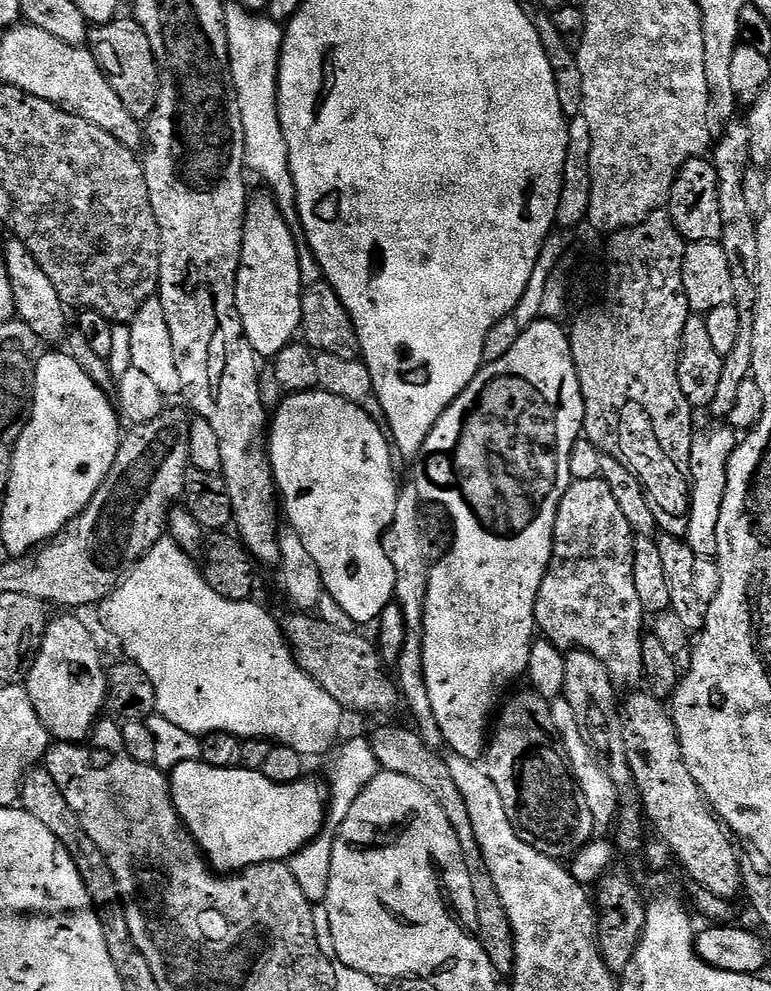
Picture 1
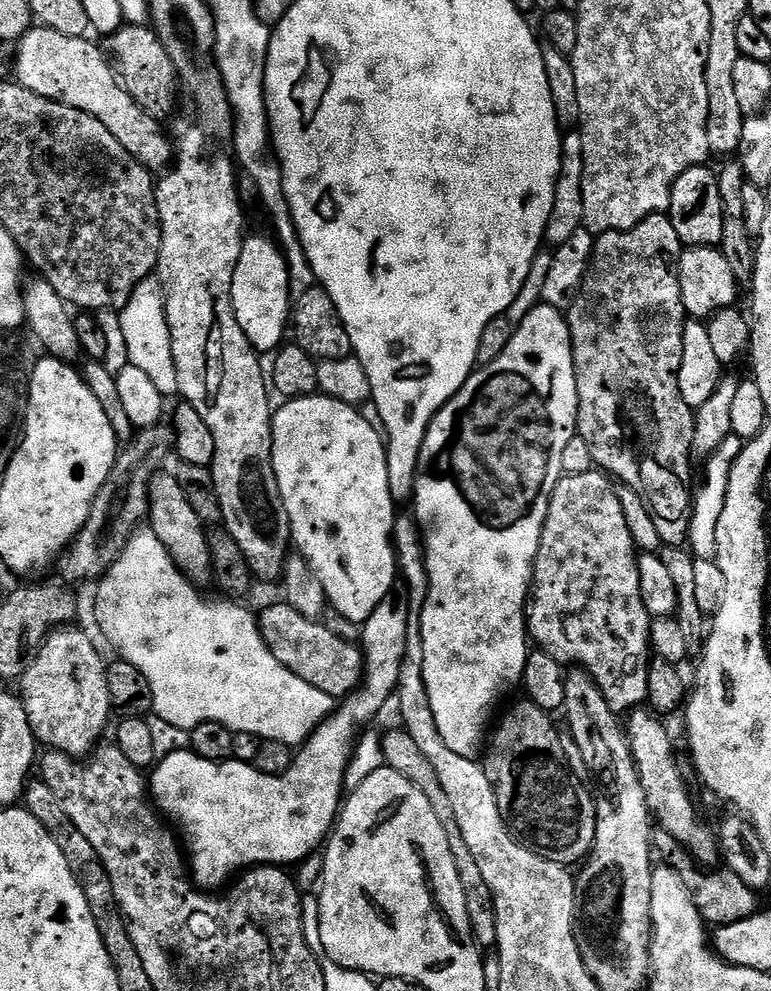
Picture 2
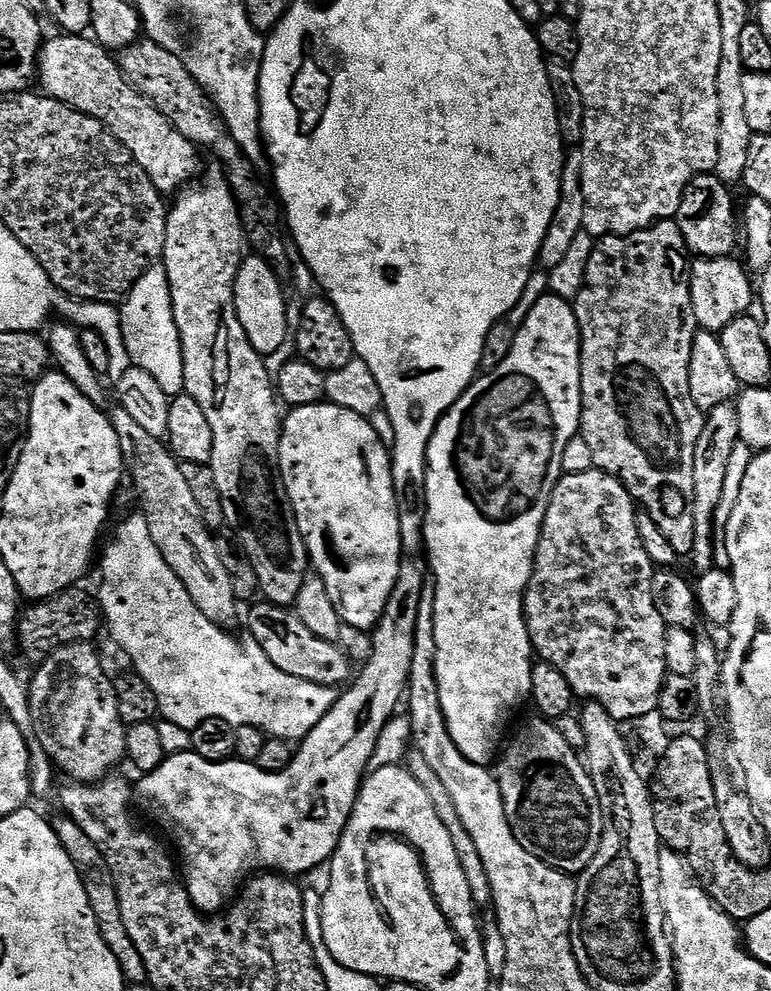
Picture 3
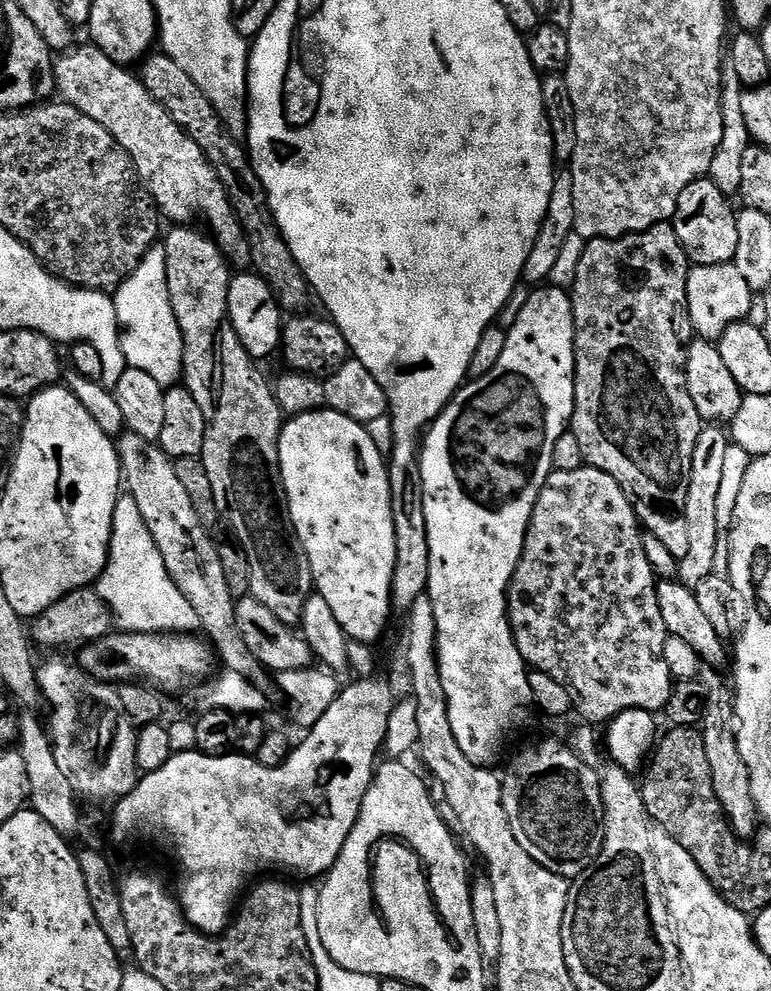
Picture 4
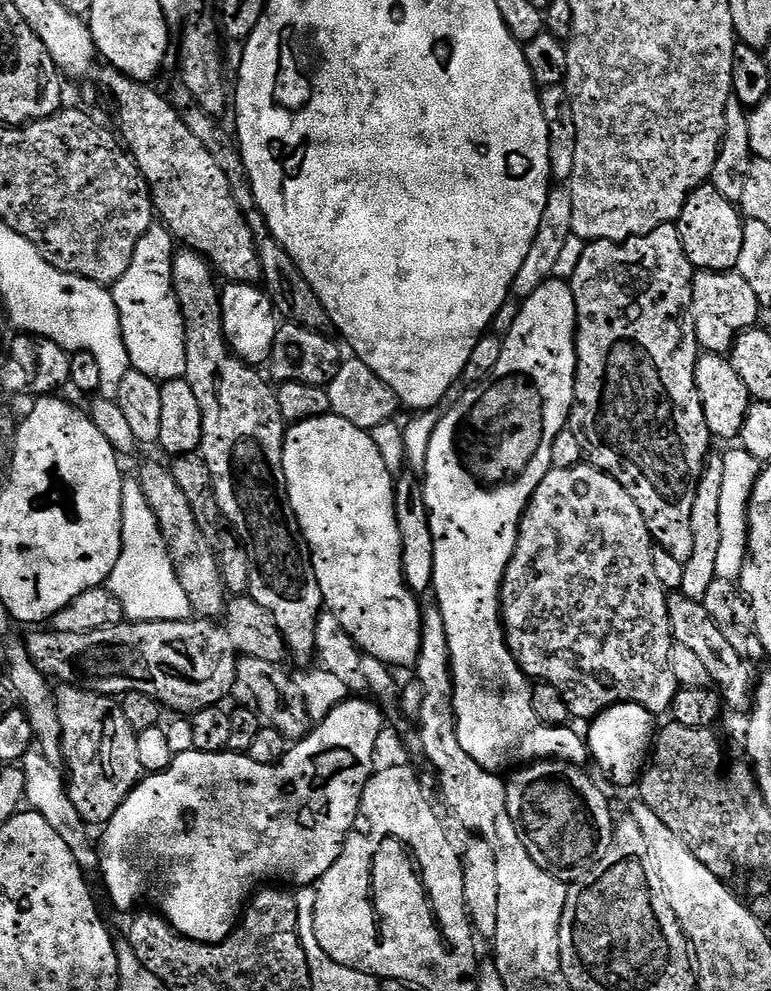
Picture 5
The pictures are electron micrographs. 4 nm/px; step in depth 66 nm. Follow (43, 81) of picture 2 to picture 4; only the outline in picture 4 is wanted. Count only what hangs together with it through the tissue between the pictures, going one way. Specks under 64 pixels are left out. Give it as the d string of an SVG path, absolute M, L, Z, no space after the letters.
M73 46L55 61L56 92L67 103L72 104L82 114L94 118L126 150L132 160L140 183L152 195L165 221L173 220L176 226L188 226L192 220L201 220L221 252L233 265L252 263L250 242L238 222L230 198L224 189L224 183L218 178L214 166L202 154L198 142L190 138L170 118L170 114L161 106L141 82L139 75L132 76L123 64L116 64L106 53L95 46L79 48Z

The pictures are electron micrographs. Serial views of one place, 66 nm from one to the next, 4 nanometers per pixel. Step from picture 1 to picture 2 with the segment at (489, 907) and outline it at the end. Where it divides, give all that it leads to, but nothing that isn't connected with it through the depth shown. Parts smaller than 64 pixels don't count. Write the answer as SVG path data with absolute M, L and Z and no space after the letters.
M403 730L386 733L385 736L382 736L382 743L385 765L393 768L398 774L402 774L402 778L406 778L414 786L418 786L418 790L422 790L422 794L426 794L426 798L430 798L430 806L434 806L438 818L447 826L450 854L454 854L454 866L458 866L458 878L462 878L462 890L466 890L466 910L470 914L472 934L481 949L495 949L498 922L490 886L486 886L486 878L482 878L482 870L478 870L478 862L474 862L474 854L470 854L470 846L466 846L466 838L462 838L459 828L453 822L455 816L454 810L450 806L450 798L446 796L446 790L442 788L442 782L438 778L434 766L430 766L430 758L426 758L426 754L422 754L422 749L415 744L414 738L410 738L410 734Z

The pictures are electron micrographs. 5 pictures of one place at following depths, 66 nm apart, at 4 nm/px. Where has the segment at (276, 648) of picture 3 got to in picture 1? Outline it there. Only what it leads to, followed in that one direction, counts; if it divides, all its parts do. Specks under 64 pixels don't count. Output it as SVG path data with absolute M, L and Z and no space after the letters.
M312 614L296 615L300 616L288 616L282 620L284 639L292 650L292 659L344 710L349 713L388 712L396 703L401 703L397 681L390 675L380 649L371 639L368 641L360 636L359 631L336 630Z

